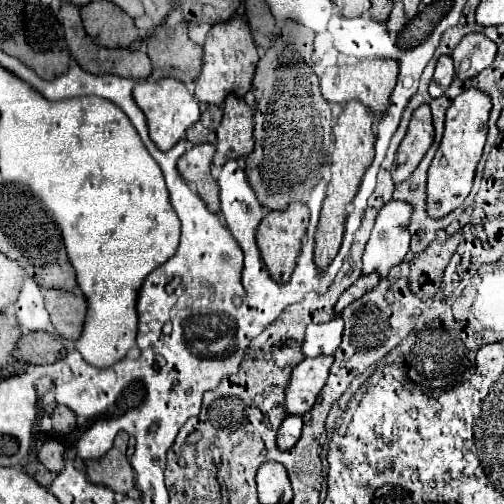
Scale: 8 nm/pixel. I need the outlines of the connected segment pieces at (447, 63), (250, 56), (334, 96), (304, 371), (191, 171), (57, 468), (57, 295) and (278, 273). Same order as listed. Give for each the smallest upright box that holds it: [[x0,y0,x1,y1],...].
[[430,55,454,97],[196,15,258,105],[320,59,398,115],[286,355,334,415],[178,145,220,211],[38,439,64,473],[46,289,86,341],[256,203,310,283]]

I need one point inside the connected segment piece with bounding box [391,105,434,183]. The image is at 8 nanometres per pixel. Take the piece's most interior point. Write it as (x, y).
(420, 135)

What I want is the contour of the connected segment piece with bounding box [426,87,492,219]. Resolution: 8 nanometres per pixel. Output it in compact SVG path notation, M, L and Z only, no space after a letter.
M478 87L466 89L462 95L458 95L452 105L446 111L446 129L444 139L436 151L436 157L428 171L428 215L434 219L440 219L460 207L474 181L476 165L482 157L482 149L488 135L488 117L490 117L492 101L490 95L480 91Z

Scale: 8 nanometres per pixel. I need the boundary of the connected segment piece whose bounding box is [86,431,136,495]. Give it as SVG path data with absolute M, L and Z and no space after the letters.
M120 431L114 439L114 447L96 461L86 461L86 475L96 485L106 485L114 493L126 495L134 489L134 471L126 457L128 449L128 433Z

